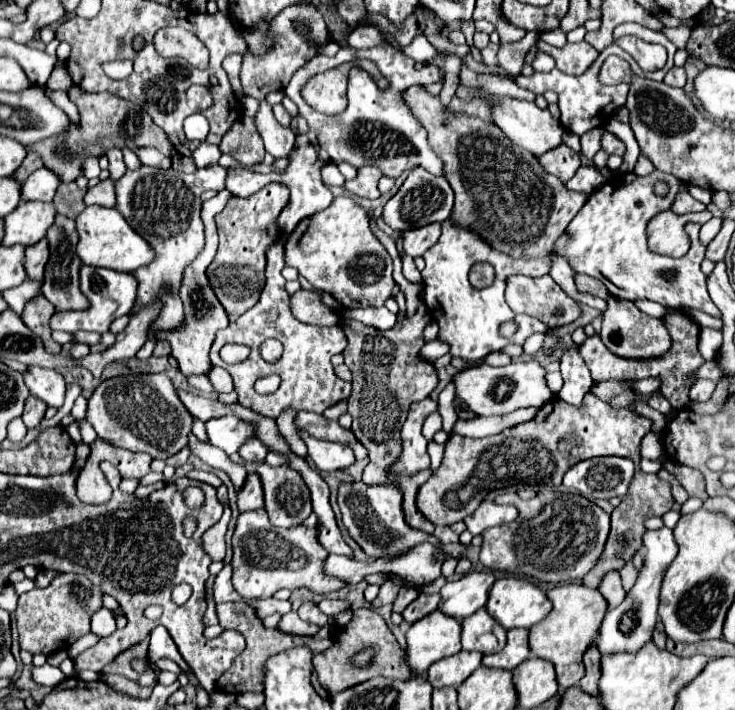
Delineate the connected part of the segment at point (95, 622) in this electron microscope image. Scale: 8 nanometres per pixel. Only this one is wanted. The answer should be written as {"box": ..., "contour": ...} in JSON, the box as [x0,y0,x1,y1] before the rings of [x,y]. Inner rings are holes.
{"box":[91,608,116,638],"contour":[[[102,608],[100,612],[96,612],[91,618],[91,632],[100,638],[110,636],[116,630],[116,620],[112,616],[112,612],[108,608]]]}

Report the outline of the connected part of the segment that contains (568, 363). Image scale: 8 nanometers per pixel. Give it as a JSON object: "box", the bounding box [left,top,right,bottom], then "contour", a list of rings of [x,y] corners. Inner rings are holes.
{"box":[558,348,594,406],"contour":[[[570,348],[570,350],[564,352],[560,368],[562,368],[564,386],[558,392],[558,398],[564,400],[564,402],[568,402],[568,404],[580,406],[584,394],[594,384],[594,380],[590,378],[590,370],[586,370],[586,364],[582,362],[582,356],[574,348]]]}

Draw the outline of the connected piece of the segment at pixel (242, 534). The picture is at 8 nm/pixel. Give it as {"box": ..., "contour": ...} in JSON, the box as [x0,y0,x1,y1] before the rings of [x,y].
{"box":[232,508,346,600],"contour":[[[264,508],[242,512],[236,522],[236,530],[232,536],[232,566],[234,576],[232,584],[236,592],[250,600],[250,598],[270,598],[276,590],[298,590],[308,588],[312,594],[328,594],[344,588],[346,584],[340,578],[330,578],[322,574],[322,562],[326,560],[328,552],[318,542],[316,528],[306,528],[298,524],[294,528],[276,528],[270,524],[268,514]]]}

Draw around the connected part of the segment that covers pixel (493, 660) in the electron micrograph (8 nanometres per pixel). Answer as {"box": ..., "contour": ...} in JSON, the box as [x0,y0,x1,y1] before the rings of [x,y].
{"box":[482,628,530,670],"contour":[[[514,628],[508,630],[508,642],[500,652],[486,654],[482,658],[482,664],[488,668],[502,668],[502,670],[514,670],[520,662],[530,658],[530,644],[528,644],[528,630]]]}

